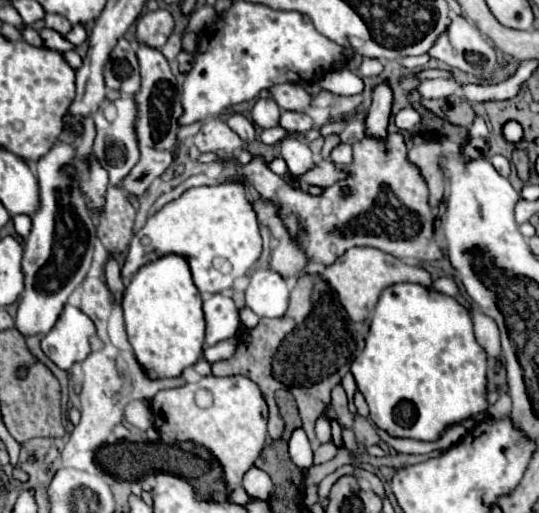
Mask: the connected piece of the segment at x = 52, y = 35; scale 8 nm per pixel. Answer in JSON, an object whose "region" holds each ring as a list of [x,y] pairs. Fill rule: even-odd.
{"region":[[[44,27],[44,29],[40,29],[40,37],[42,37],[42,41],[44,41],[44,45],[48,47],[48,49],[54,49],[54,51],[60,51],[60,53],[66,53],[66,51],[70,51],[70,49],[74,49],[74,45],[70,43],[70,41],[66,41],[60,33],[56,33],[54,29],[50,31],[48,27]]]}

